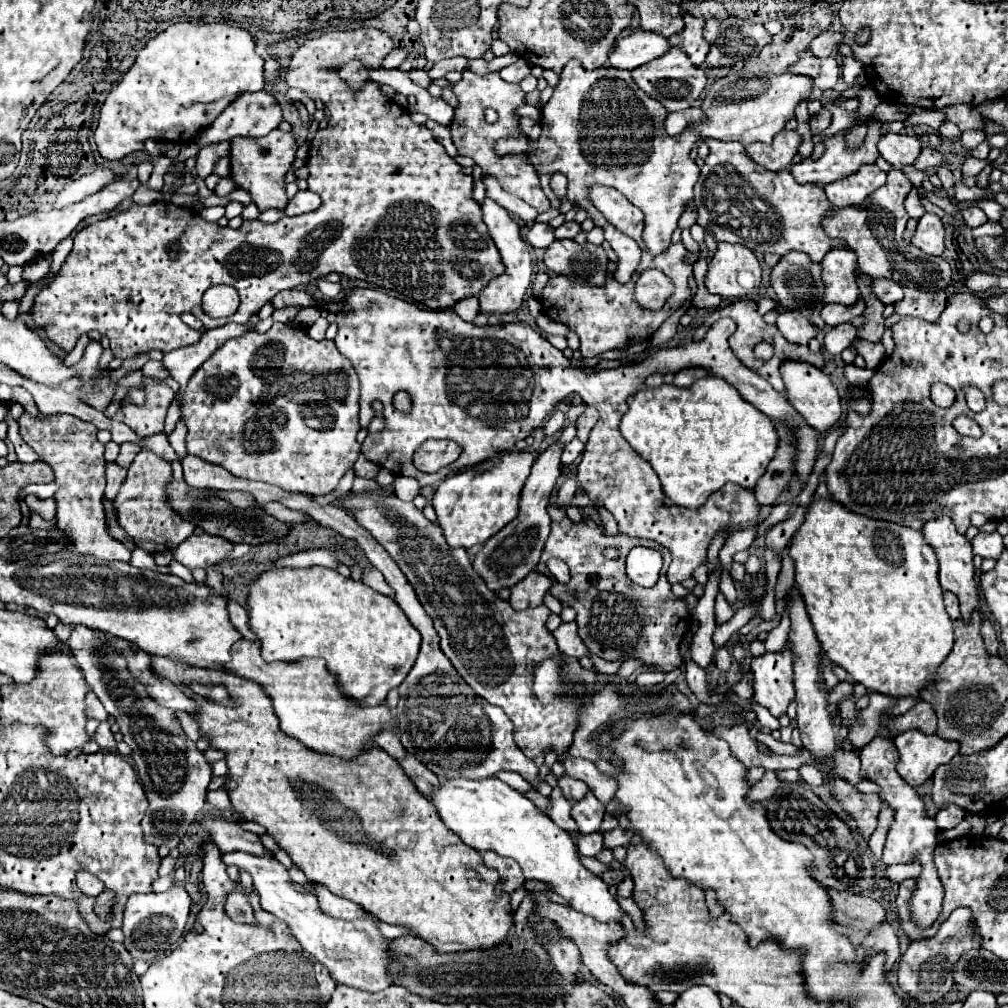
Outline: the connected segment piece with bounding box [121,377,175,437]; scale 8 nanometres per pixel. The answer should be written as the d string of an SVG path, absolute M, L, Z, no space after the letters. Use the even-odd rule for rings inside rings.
M143 377L139 389L147 393L147 401L143 405L127 405L127 409L121 409L123 423L127 423L139 437L161 433L175 391L165 381L153 377Z

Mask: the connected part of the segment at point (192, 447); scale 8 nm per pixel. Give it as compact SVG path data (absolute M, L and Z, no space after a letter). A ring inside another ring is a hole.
M273 323L273 327L259 335L253 331L243 333L241 337L229 339L225 341L189 379L187 387L183 393L179 393L179 405L181 405L181 419L185 421L187 427L187 453L189 455L197 455L203 461L211 463L211 465L221 465L223 469L227 469L231 475L241 477L241 479L251 479L251 481L263 481L263 483L271 483L281 487L287 493L301 493L301 495L327 495L331 491L335 491L335 487L339 485L341 477L345 475L345 471L349 467L353 467L357 455L359 455L359 443L357 443L357 433L359 433L359 379L357 373L351 365L351 361L347 361L347 357L343 357L333 341L313 341L307 335L307 329L289 329L283 323ZM307 417L311 417L313 425L307 423Z

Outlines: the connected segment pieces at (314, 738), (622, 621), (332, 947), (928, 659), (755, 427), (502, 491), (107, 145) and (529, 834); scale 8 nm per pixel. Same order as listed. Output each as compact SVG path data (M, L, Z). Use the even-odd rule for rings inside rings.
M239 639L231 647L231 661L221 669L239 675L247 681L255 681L271 697L279 727L289 737L303 741L307 747L337 757L355 757L365 741L371 741L377 729L393 725L393 715L387 705L365 707L347 699L335 685L335 677L325 669L323 659L301 659L295 663L265 663L261 657L259 641Z
M551 503L547 511L551 517L551 533L545 543L537 571L553 581L549 593L555 599L559 599L561 605L569 605L577 611L575 623L579 627L579 637L583 639L587 649L593 655L599 655L607 661L641 659L645 665L653 665L655 671L661 673L669 673L681 667L683 657L679 653L679 643L685 639L685 633L693 623L693 615L687 609L685 599L673 595L671 583L667 581L666 573L671 563L671 553L659 543L647 539L631 539L627 535L615 535L615 537L605 535L601 525L597 525L593 519L583 519L579 523L573 523L567 517L565 507L557 503ZM637 545L653 547L663 555L664 563L659 581L651 589L635 585L623 573L623 561L627 553ZM605 547L617 547L621 551L619 559L617 561L605 559L603 557ZM549 557L559 557L569 565L571 581L567 585L557 583L555 577L549 573L545 565Z
M221 853L225 865L237 865L239 869L245 869L251 873L255 889L261 897L261 907L275 917L283 919L293 937L301 943L301 947L311 953L317 961L321 961L331 977L337 983L345 983L355 989L363 991L383 991L393 983L389 965L391 965L391 949L389 941L379 933L379 921L377 919L359 919L359 921L343 921L343 919L331 919L327 917L317 897L305 889L299 883L293 883L289 877L289 871L283 863L279 863L273 857L257 857L251 853Z
M825 499L813 501L805 521L793 537L795 587L801 591L825 657L843 667L865 689L901 699L915 697L935 683L939 665L953 649L953 623L943 605L937 579L937 557L921 531L849 513Z
M703 377L687 389L679 389L675 385L661 385L657 389L645 387L627 403L629 411L623 415L619 425L623 439L653 467L663 493L673 503L689 509L701 507L711 493L719 491L729 481L743 489L755 489L779 445L773 421L751 403L743 401L737 389L719 377Z
M502 452L478 463L459 475L447 477L435 491L431 505L437 513L437 523L451 547L469 549L473 545L483 545L489 537L501 531L519 513L519 495L523 483L529 477L533 453Z
M227 23L169 25L139 51L133 67L107 95L95 129L99 155L117 161L141 151L147 139L159 141L163 134L175 143L194 140L235 97L263 89L263 63L245 29Z
M497 777L479 781L447 779L429 797L429 801L435 805L443 823L475 851L495 851L501 857L515 859L527 879L551 883L555 893L565 897L571 907L581 913L599 921L619 921L623 917L623 909L609 893L607 883L581 865L579 851L575 849L569 833L559 829L523 793L511 789Z

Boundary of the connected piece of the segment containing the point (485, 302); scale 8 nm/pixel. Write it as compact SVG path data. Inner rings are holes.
M483 199L481 201L481 211L483 211L483 221L485 225L489 227L489 235L491 239L495 241L501 257L503 257L503 263L507 267L507 271L499 277L493 277L487 287L481 291L479 295L479 301L481 301L481 311L483 313L513 313L521 307L523 303L523 297L531 285L531 271L533 271L533 265L531 265L531 255L529 255L529 247L527 243L521 239L521 227L511 219L511 215L501 207L497 205L493 199Z

